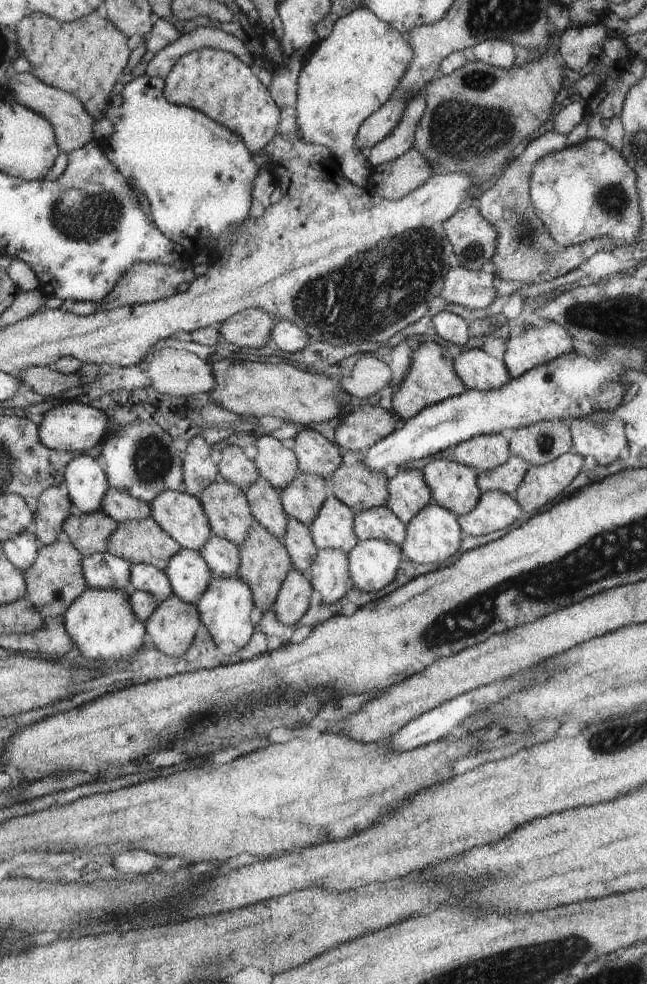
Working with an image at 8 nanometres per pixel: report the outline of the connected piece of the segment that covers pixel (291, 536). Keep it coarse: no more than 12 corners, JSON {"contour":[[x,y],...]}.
{"contour":[[289,518],[282,545],[309,579],[319,550],[309,528]]}

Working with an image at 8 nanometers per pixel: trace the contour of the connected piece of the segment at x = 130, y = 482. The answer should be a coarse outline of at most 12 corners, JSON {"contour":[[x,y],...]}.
{"contour":[[156,424],[108,434],[110,489],[145,504],[184,490],[182,455]]}

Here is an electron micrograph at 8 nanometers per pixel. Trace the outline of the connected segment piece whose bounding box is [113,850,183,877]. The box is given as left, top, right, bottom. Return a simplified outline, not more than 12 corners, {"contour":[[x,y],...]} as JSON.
{"contour":[[144,850],[114,856],[122,876],[183,865],[177,857],[152,856]]}

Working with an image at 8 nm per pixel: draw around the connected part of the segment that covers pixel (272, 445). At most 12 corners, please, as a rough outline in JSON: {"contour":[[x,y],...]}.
{"contour":[[258,433],[259,476],[284,491],[300,474],[294,452]]}

